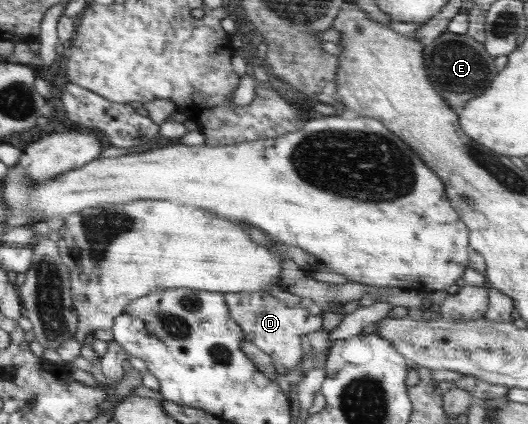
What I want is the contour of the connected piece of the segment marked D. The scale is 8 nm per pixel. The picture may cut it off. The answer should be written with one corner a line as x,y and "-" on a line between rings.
269,292
226,293
225,298
233,321
239,323
248,341
251,341
260,351
267,353
273,362
281,364
288,371
292,371
297,363
301,363
299,335
323,329
324,317
321,314
312,315
308,308
303,308
301,304
288,307

